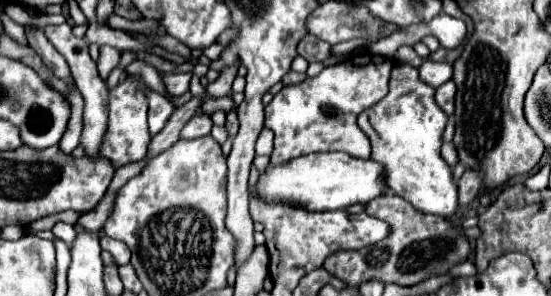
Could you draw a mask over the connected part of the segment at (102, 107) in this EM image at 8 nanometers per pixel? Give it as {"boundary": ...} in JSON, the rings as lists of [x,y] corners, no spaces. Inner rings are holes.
{"boundary":[[[60,24],[60,26],[44,26],[44,34],[50,40],[50,44],[66,58],[70,72],[74,74],[76,86],[82,92],[86,106],[84,106],[84,132],[82,132],[82,146],[86,148],[88,156],[98,154],[98,142],[102,142],[102,134],[106,132],[106,106],[108,106],[108,90],[104,80],[100,78],[96,70],[96,62],[88,54],[88,42],[84,38],[76,38],[72,34],[70,24]]]}

